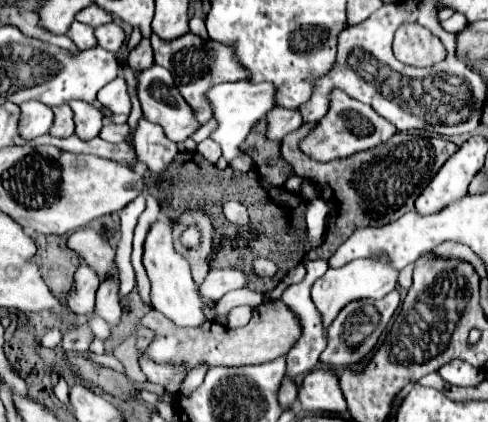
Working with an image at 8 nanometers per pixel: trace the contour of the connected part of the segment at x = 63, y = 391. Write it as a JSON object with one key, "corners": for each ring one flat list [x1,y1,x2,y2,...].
{"corners":[[59,377,58,383,53,388,56,397,65,404,69,404,70,387,63,377]]}

